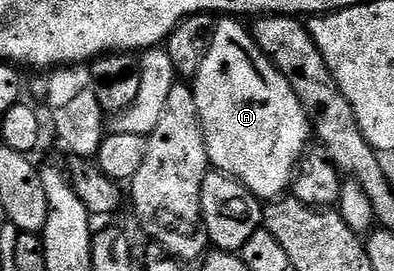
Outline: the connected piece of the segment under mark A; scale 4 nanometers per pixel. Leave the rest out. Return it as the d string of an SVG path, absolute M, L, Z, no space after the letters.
M222 17L215 22L212 44L204 62L200 65L200 69L192 80L194 88L194 96L196 97L196 109L198 116L202 122L202 132L204 133L204 141L208 149L208 157L210 158L210 166L215 171L221 171L223 175L228 175L232 179L244 184L259 201L273 201L287 194L288 188L291 186L292 180L296 174L296 168L299 159L302 158L307 150L308 144L312 139L312 128L310 119L304 113L304 109L300 105L300 101L296 97L296 93L292 93L292 85L288 84L287 78L284 77L270 61L265 54L258 48L255 39L250 35L249 28L241 20L234 17Z

